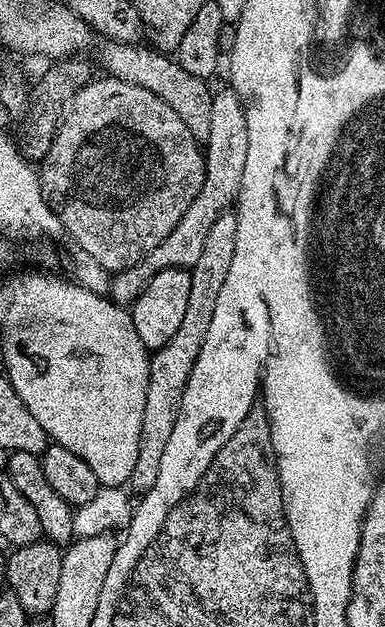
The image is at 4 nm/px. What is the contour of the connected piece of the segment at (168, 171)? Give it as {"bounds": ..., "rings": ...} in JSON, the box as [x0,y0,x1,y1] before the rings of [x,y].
{"bounds":[38,75,205,271],"rings":[[[100,75],[89,81],[88,84],[79,86],[76,94],[63,106],[52,146],[39,166],[38,172],[42,195],[48,206],[58,215],[63,232],[69,233],[76,240],[75,248],[81,253],[90,255],[90,259],[94,259],[104,269],[119,271],[138,263],[147,253],[152,253],[154,247],[158,247],[158,243],[162,243],[162,239],[166,239],[170,235],[170,231],[174,231],[174,227],[178,227],[182,215],[186,215],[186,207],[190,207],[190,203],[194,203],[194,197],[202,188],[204,161],[205,150],[196,141],[194,135],[190,135],[186,123],[182,123],[182,119],[174,111],[174,107],[170,107],[165,101],[158,99],[158,95],[154,95],[154,91],[146,91],[146,87],[126,83],[117,77]]]}

